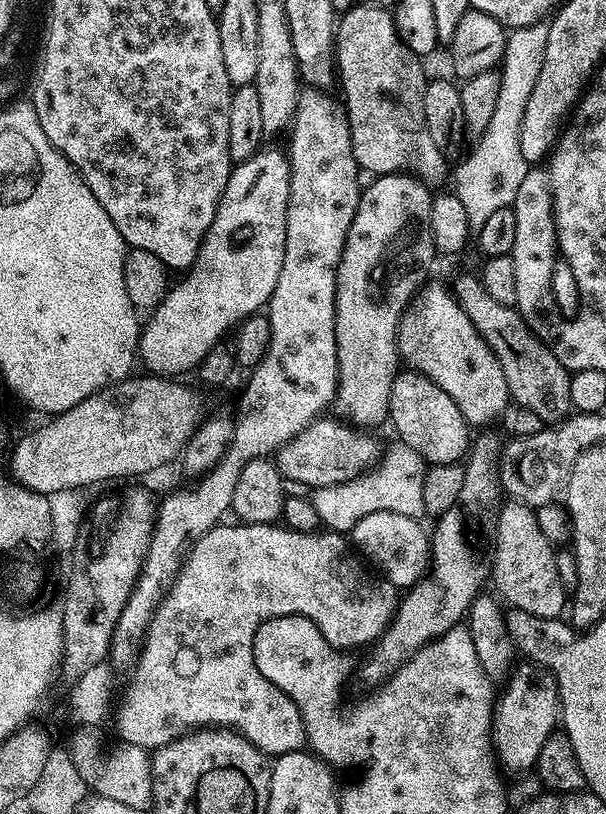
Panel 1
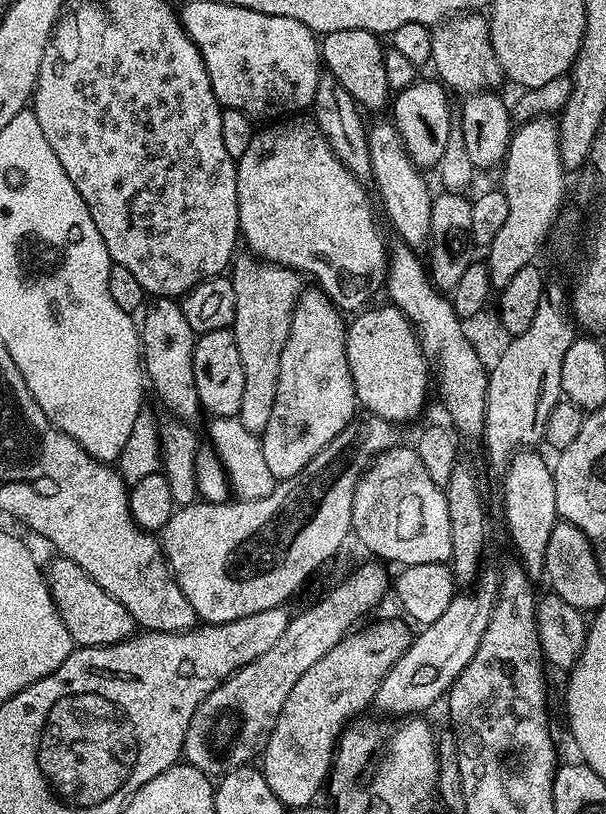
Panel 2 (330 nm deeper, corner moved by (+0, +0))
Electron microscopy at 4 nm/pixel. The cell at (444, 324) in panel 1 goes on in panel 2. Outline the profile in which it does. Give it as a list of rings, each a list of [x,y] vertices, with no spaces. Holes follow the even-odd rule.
[[[520,450],[507,461],[508,473],[504,476],[504,516],[508,519],[508,528],[512,531],[512,542],[516,546],[519,563],[529,576],[536,578],[544,571],[544,551],[546,542],[550,542],[550,530],[558,523],[556,499],[554,498],[553,469],[536,452]]]

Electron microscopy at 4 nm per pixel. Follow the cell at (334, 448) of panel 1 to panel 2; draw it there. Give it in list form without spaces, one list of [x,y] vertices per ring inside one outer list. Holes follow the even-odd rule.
[[[393,446],[381,452],[368,465],[354,490],[352,503],[352,532],[381,561],[393,560],[399,566],[418,563],[440,563],[447,565],[452,558],[450,550],[450,510],[446,510],[444,489],[439,488],[426,474],[422,458],[418,458],[415,447]]]

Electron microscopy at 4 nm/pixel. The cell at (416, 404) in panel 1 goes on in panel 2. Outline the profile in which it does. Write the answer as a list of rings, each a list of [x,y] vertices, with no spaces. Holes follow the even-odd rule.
[[[368,306],[357,311],[351,317],[346,328],[348,333],[346,338],[346,358],[348,359],[350,374],[354,382],[356,399],[359,407],[365,413],[381,416],[386,421],[412,420],[423,410],[424,399],[428,396],[428,388],[430,392],[428,361],[425,360],[422,354],[416,332],[412,329],[412,323],[395,306],[387,306],[388,308],[372,307]]]

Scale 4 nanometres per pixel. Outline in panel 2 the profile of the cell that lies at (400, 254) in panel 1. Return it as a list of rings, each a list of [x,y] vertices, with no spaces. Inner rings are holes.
[[[417,79],[406,90],[395,93],[390,104],[391,123],[402,138],[408,157],[421,170],[435,169],[439,165],[442,150],[446,150],[446,137],[450,134],[450,126],[454,120],[453,112],[451,114],[448,110],[449,93],[445,85],[439,79],[431,79]]]

